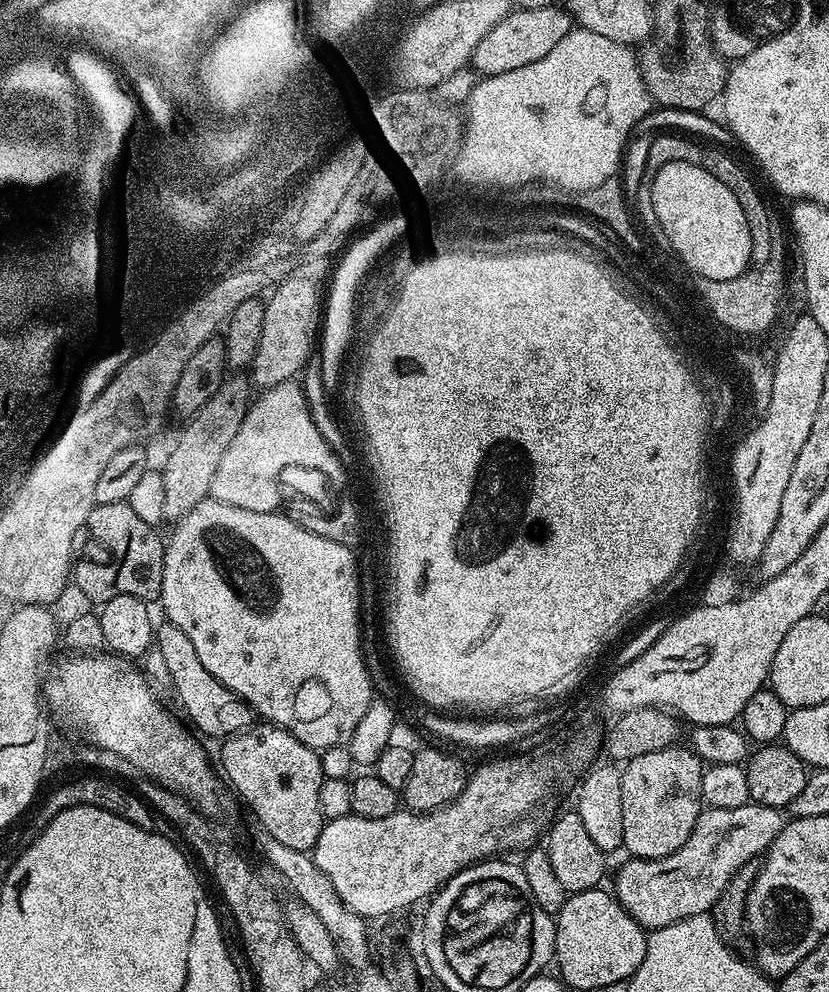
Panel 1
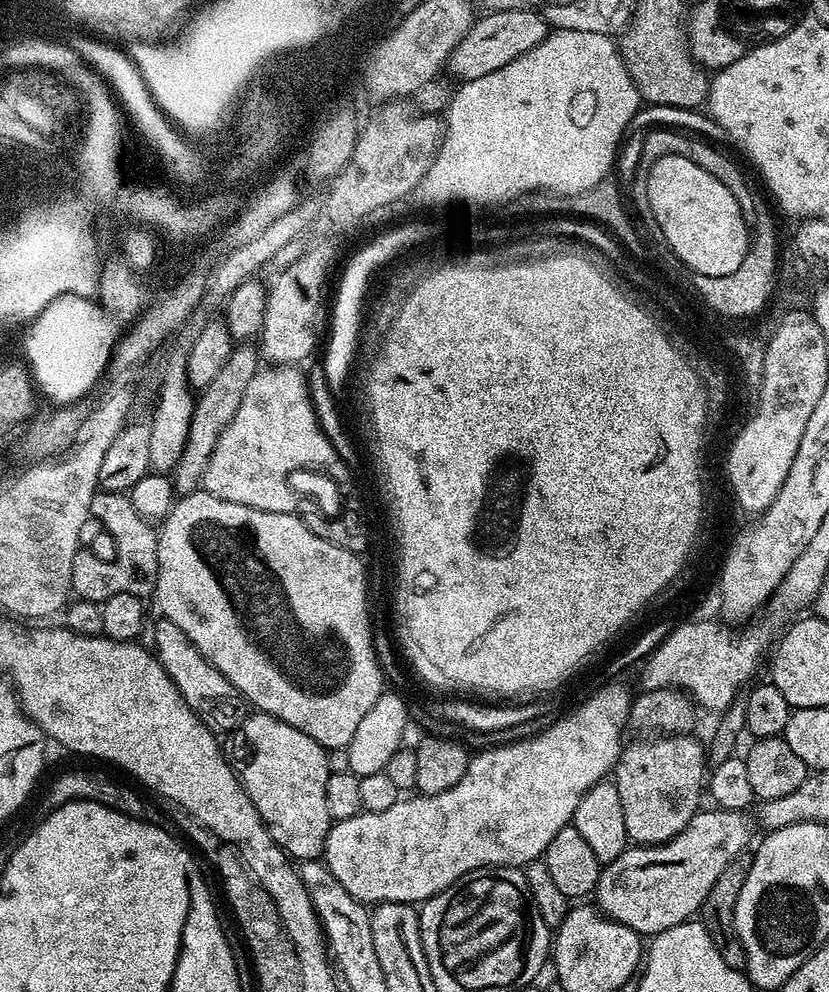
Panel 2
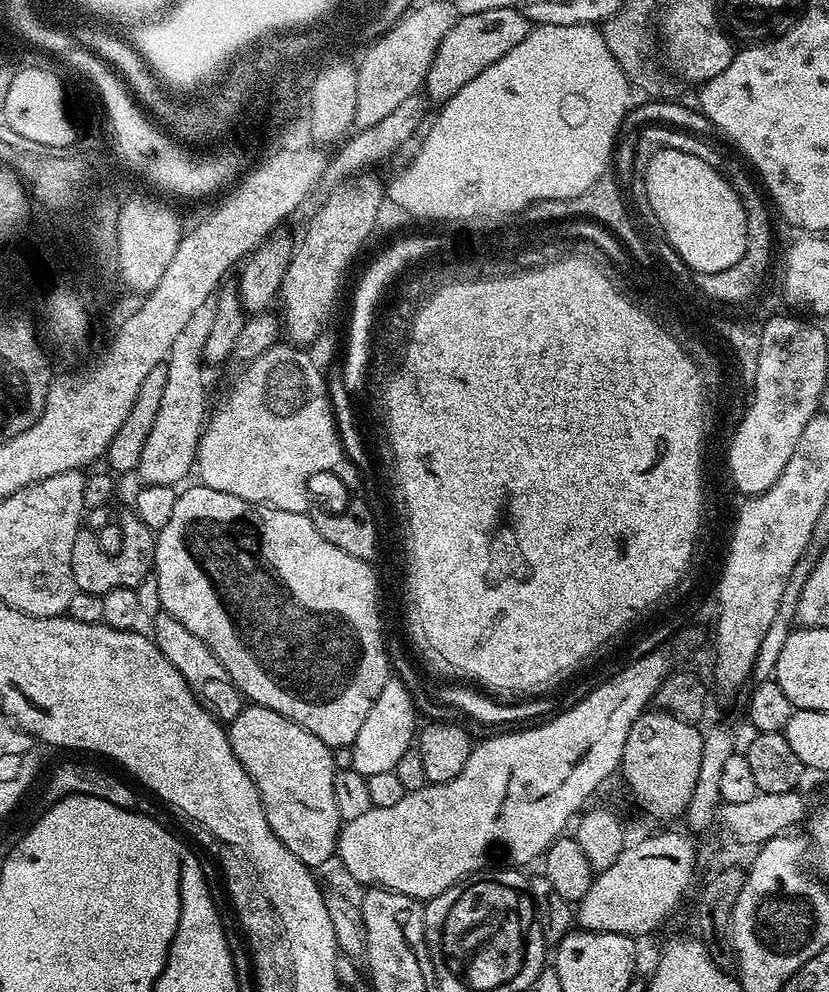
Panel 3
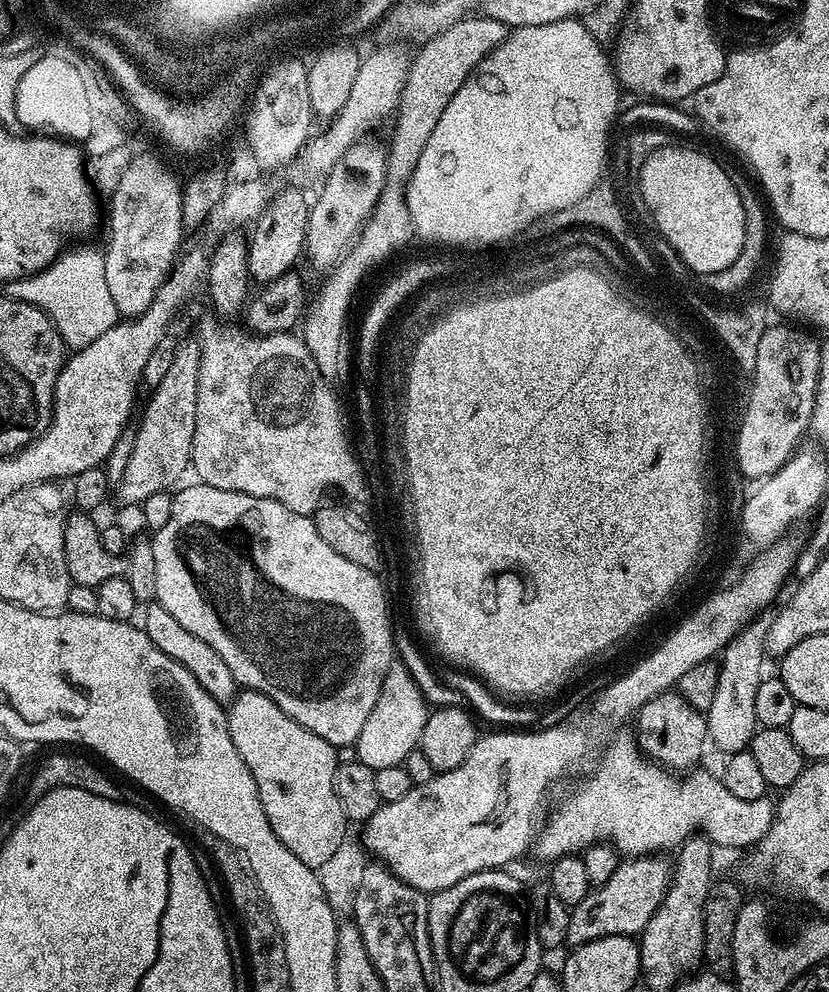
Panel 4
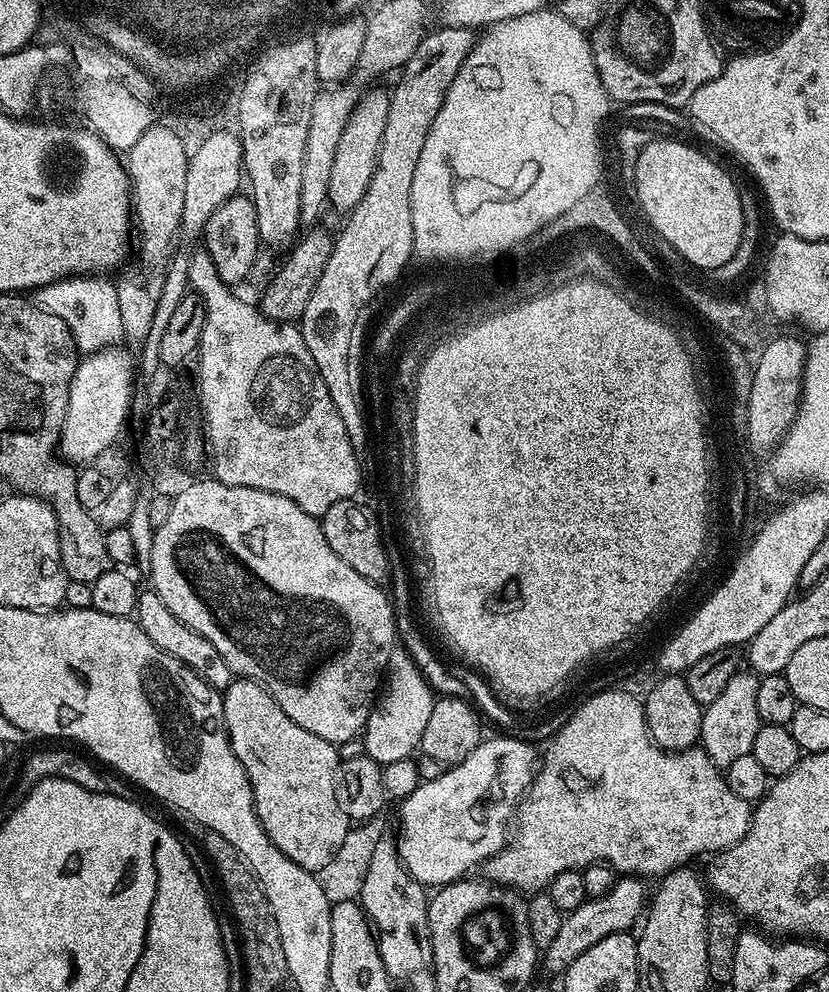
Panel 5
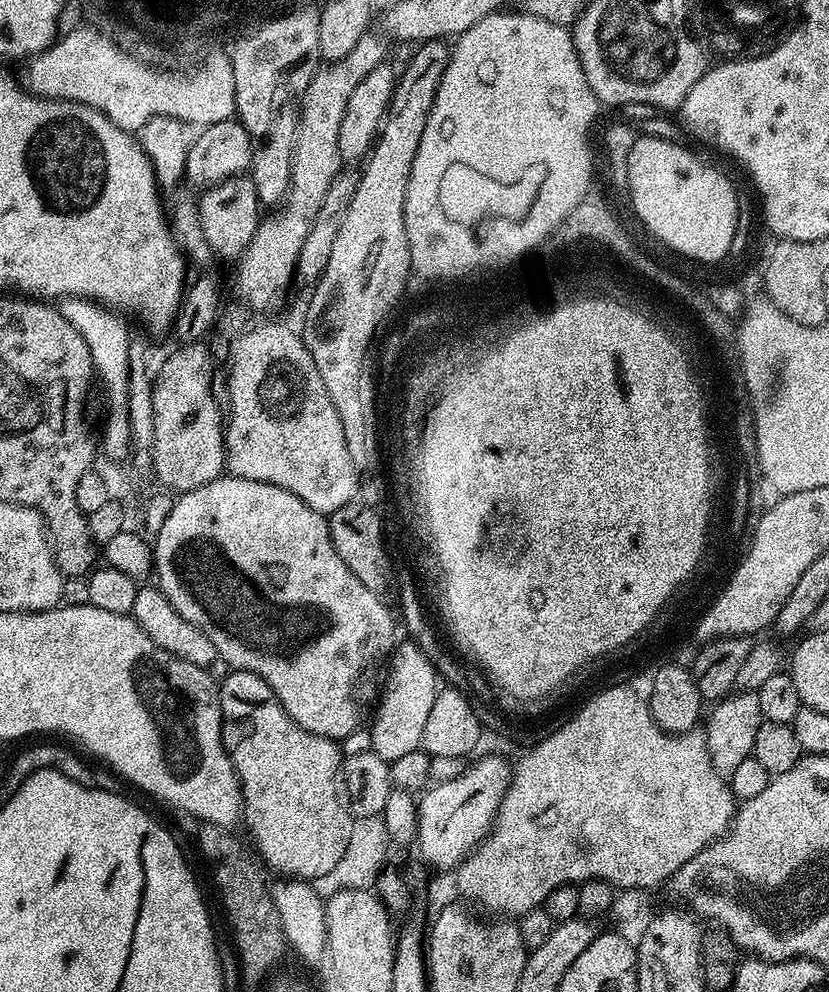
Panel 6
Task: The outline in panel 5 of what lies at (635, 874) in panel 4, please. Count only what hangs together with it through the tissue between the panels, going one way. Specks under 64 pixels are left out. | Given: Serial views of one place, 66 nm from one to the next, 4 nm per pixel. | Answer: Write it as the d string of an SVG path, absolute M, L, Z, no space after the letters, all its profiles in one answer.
M624 876L617 879L610 894L602 894L602 898L589 898L582 906L578 906L578 910L567 913L554 942L550 942L550 946L543 953L543 967L545 964L550 971L556 972L556 974L563 973L568 964L574 962L574 958L578 958L578 954L586 954L586 950L590 950L590 946L594 946L594 942L602 942L602 938L606 938L610 934L629 931L633 927L631 924L636 919L638 919L637 921L641 919L646 908L644 884L643 879Z

